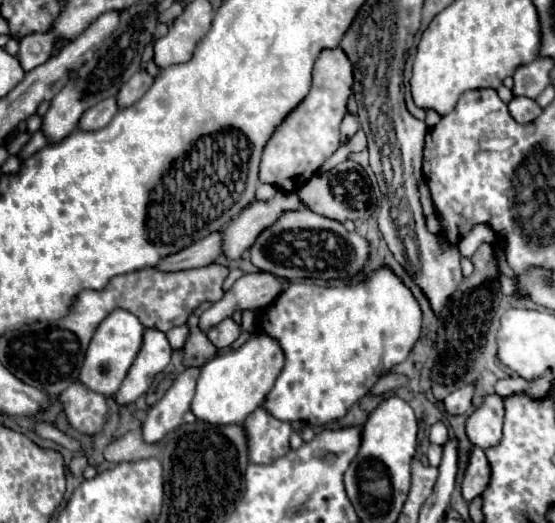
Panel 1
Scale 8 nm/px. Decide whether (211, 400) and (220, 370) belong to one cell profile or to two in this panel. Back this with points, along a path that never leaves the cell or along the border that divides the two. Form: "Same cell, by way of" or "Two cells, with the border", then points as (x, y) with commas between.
Same cell, by way of (212, 384)

